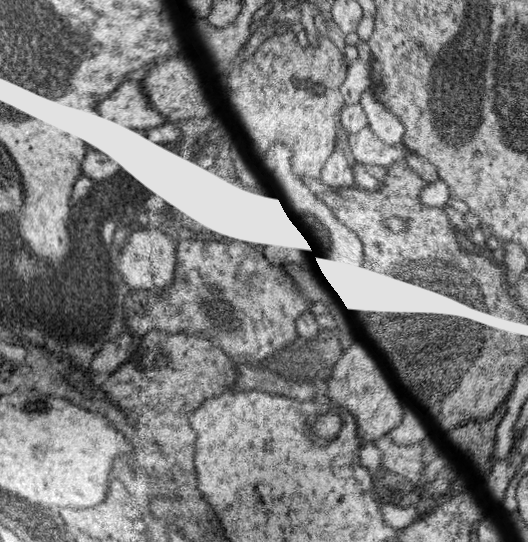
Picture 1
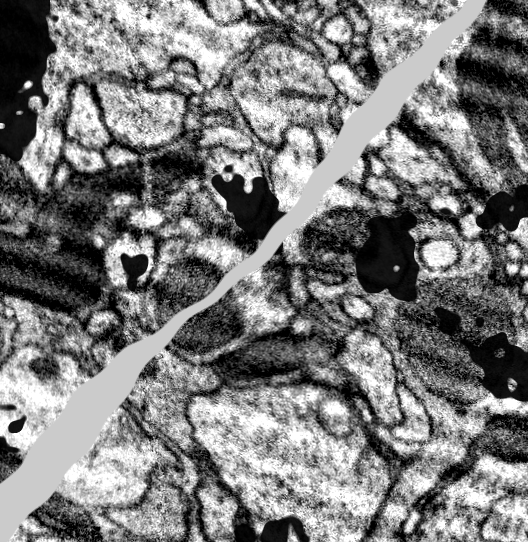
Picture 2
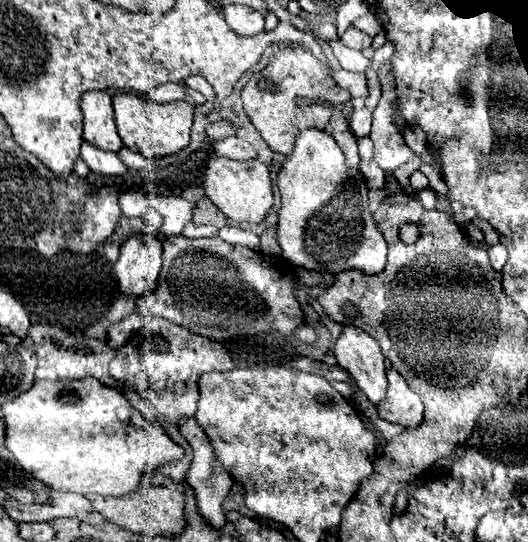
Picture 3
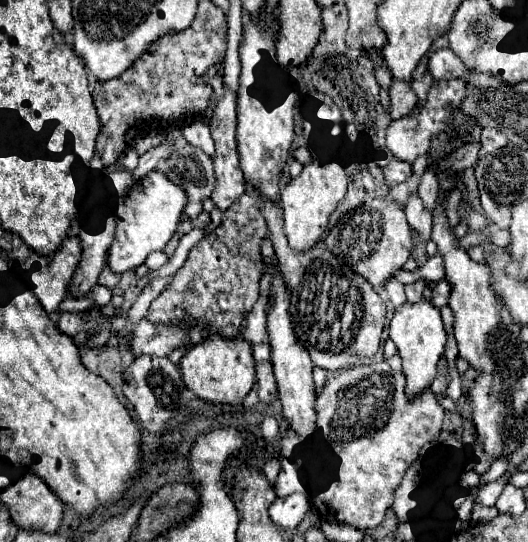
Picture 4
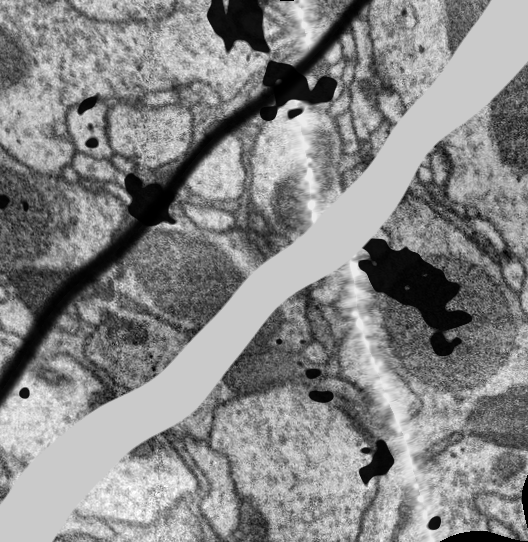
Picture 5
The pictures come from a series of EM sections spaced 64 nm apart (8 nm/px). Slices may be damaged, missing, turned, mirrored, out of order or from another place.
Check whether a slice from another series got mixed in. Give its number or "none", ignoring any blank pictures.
4

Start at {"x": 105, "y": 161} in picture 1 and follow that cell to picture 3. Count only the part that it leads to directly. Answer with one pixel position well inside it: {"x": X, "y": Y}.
{"x": 102, "y": 162}

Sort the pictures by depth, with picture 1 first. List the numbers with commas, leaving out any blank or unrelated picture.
1, 2, 3, 5

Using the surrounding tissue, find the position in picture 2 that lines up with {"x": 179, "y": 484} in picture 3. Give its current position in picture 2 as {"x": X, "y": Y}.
{"x": 190, "y": 498}

